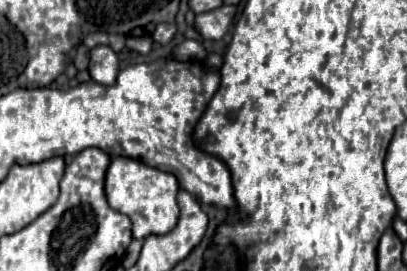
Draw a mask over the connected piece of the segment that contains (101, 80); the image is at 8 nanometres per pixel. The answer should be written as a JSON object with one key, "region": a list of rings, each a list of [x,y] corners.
{"region":[[[97,46],[91,50],[91,64],[89,64],[91,80],[95,80],[97,84],[111,86],[115,84],[117,72],[119,72],[119,60],[109,46]]]}

